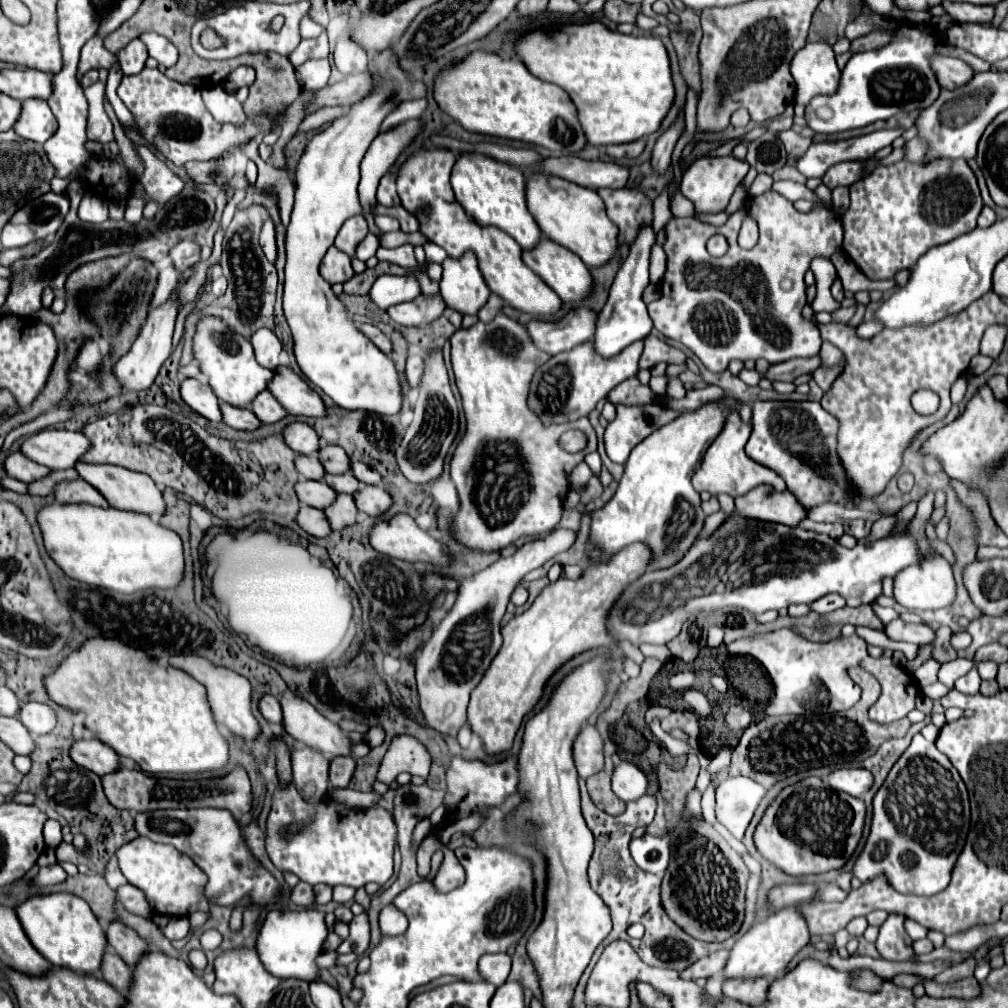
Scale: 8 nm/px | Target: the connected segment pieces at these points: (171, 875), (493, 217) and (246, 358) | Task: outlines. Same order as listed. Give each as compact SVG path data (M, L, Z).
M138 837L116 851L120 871L128 879L130 885L136 885L146 893L146 901L154 915L168 917L188 917L196 911L210 913L210 905L204 895L200 895L204 887L204 873L180 851L172 845L160 845L150 841L148 837Z
M464 153L458 157L456 167L452 169L452 187L456 199L464 207L464 211L480 225L480 227L498 227L508 233L516 243L530 251L542 241L542 231L534 217L526 207L526 179L520 175L520 169L512 169L500 161L492 161L484 155Z
M202 319L198 323L198 331L194 337L194 355L200 363L202 373L208 377L208 383L214 389L216 397L234 407L252 409L252 401L260 391L268 389L268 383L274 375L270 369L258 365L250 341L228 331L228 327L220 323L220 319Z

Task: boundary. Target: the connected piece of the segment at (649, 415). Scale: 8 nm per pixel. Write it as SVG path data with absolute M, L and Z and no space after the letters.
M660 403L616 405L616 419L606 427L604 447L614 463L624 465L628 453L658 427L668 425L688 409L678 411Z

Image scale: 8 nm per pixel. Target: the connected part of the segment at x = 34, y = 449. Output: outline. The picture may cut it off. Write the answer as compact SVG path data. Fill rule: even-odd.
M44 429L28 437L22 445L22 453L32 461L50 469L72 469L84 453L92 449L92 441L84 433Z

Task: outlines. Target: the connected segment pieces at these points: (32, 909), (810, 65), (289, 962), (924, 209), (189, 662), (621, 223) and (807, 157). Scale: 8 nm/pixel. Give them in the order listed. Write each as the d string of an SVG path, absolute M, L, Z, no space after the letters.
M52 893L44 897L32 897L16 909L18 919L34 947L54 965L70 967L80 975L96 975L102 967L102 957L108 947L104 929L88 903L70 893Z
M806 43L792 59L792 77L796 83L794 101L806 107L818 95L834 95L840 83L834 51L826 43Z
M300 909L294 913L270 911L256 939L256 951L266 971L272 973L274 977L316 981L320 977L320 967L316 963L316 957L322 953L326 937L328 929L324 923L324 913L316 909Z
M940 159L936 163L928 163L928 167L920 167L920 163L908 161L898 161L890 167L876 167L870 175L850 187L850 201L852 203L848 211L842 215L842 249L870 279L890 279L902 269L912 269L912 263L916 263L916 259L924 255L924 251L928 251L930 247L948 243L972 231L982 209L982 197L978 191L976 177L968 163L964 163L962 159Z
M174 655L174 657L170 657L170 665L186 671L190 677L194 677L196 681L200 681L206 687L208 703L220 725L224 725L234 735L242 737L246 743L254 743L258 739L258 735L262 733L262 725L252 715L252 707L250 707L252 705L252 685L246 677L238 675L236 671L224 669L224 667L212 667L212 663L196 657L196 655Z
M604 189L598 191L598 195L606 203L608 217L620 229L620 243L632 243L636 227L640 227L644 219L652 219L652 203L638 189Z
M882 129L846 141L812 143L810 149L798 159L796 167L804 177L818 177L840 161L866 161L878 149L892 145L892 141L900 135L902 129Z

